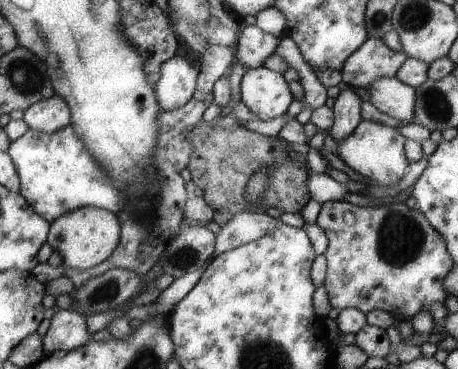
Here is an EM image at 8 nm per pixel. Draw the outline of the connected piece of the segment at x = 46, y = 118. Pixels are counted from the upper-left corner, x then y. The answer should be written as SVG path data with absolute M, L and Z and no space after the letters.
M54 96L34 104L25 112L24 119L33 130L53 134L72 124L74 112L65 98Z

